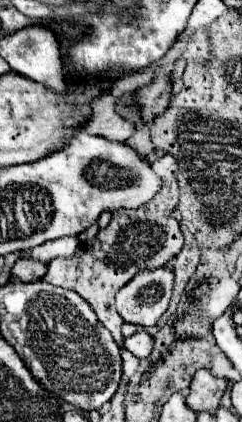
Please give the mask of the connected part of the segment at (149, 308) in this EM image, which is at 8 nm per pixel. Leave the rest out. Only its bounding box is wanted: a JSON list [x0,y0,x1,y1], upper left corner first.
[116,267,174,325]

